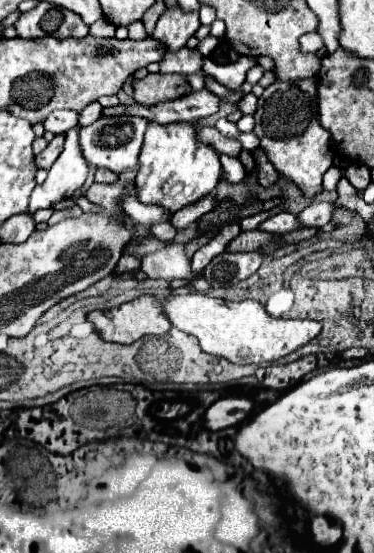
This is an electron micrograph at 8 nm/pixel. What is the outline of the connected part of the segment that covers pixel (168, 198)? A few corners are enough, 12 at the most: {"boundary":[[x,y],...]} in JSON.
{"boundary":[[149,122],[141,202],[175,214],[213,192],[219,154],[195,124]]}

